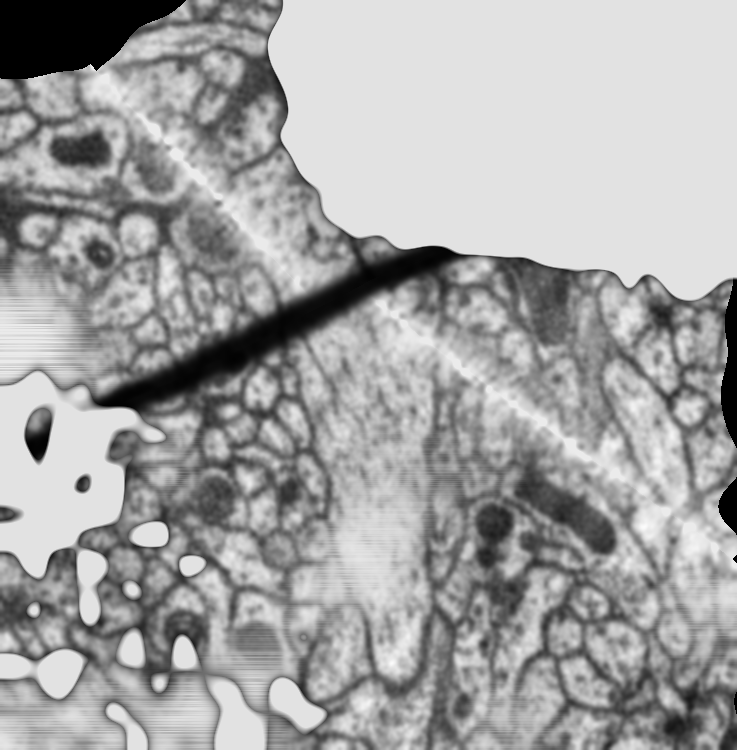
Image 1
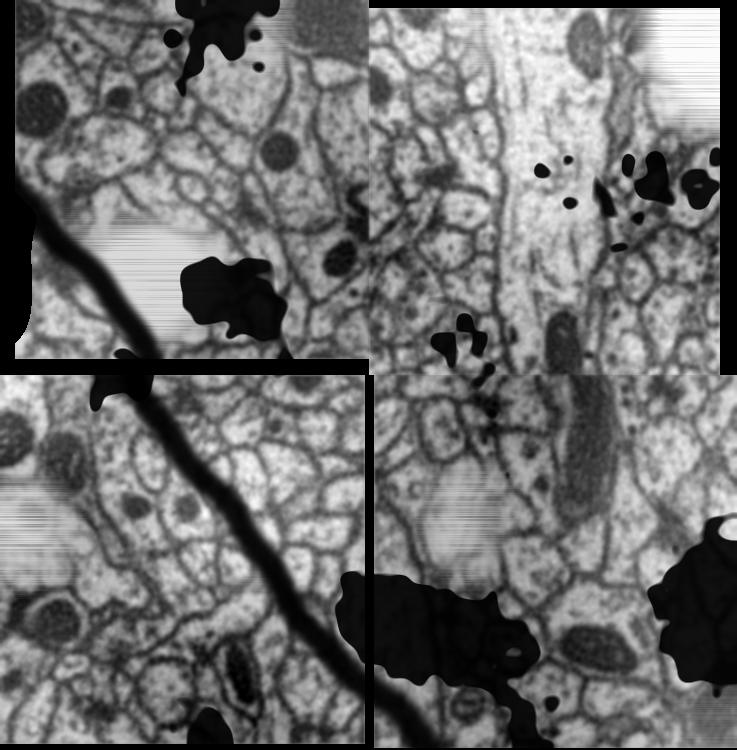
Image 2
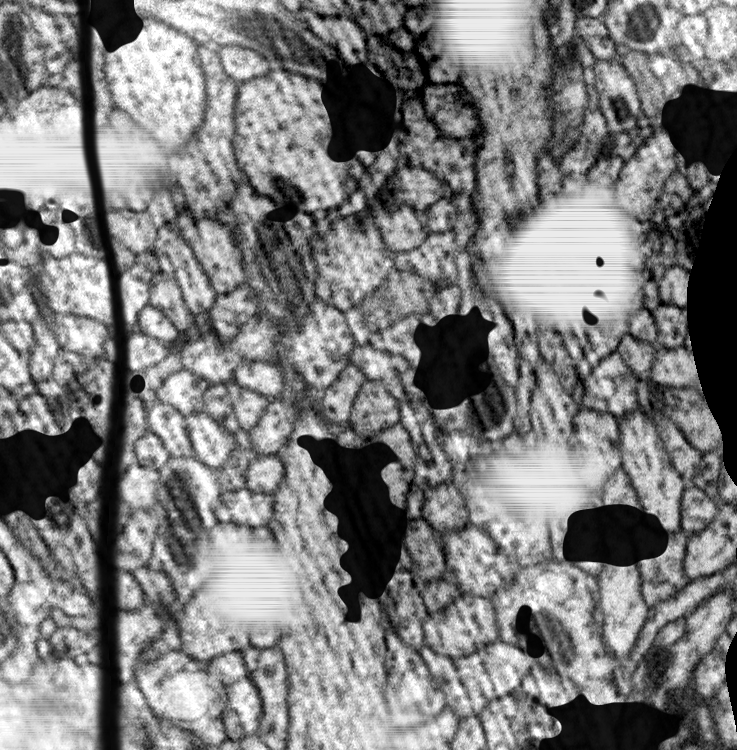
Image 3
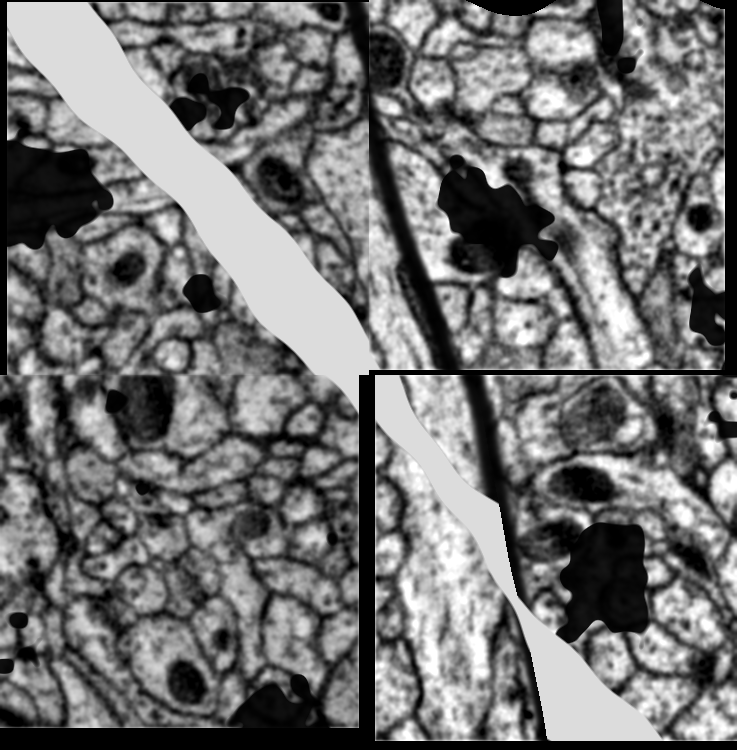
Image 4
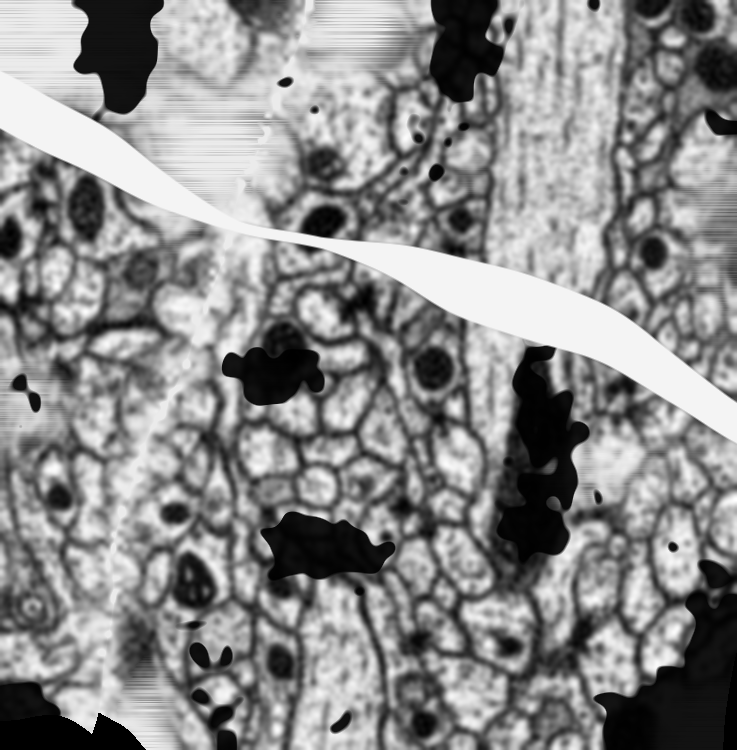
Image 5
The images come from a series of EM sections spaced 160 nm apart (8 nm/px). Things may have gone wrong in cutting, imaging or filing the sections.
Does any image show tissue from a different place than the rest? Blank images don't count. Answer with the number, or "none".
none

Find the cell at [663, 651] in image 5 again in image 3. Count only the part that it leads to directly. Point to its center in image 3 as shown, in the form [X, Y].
[707, 553]

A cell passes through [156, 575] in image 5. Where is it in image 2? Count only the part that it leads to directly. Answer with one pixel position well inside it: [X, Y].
[194, 640]

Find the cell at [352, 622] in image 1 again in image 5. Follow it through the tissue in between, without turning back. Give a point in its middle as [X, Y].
[221, 638]

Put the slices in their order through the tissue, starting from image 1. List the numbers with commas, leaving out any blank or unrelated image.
1, 4, 3, 2, 5

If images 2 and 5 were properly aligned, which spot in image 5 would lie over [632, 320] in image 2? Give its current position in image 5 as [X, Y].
[633, 274]

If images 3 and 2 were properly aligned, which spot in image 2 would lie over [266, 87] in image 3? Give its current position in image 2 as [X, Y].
[361, 91]

